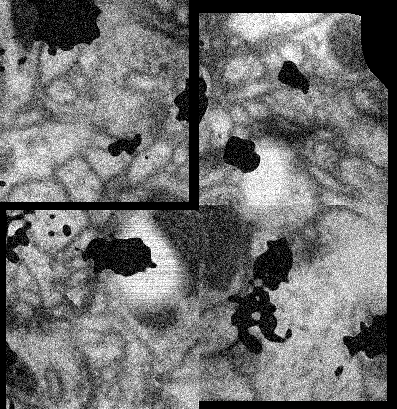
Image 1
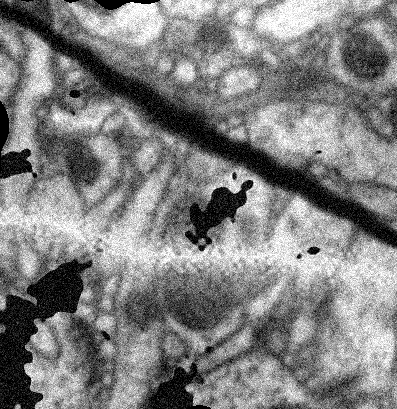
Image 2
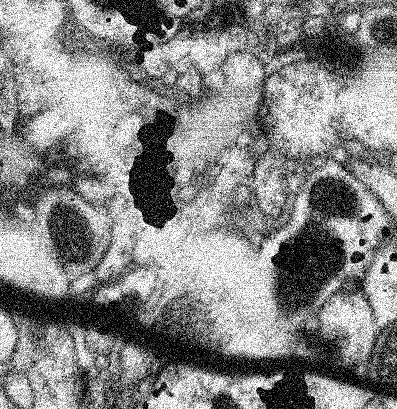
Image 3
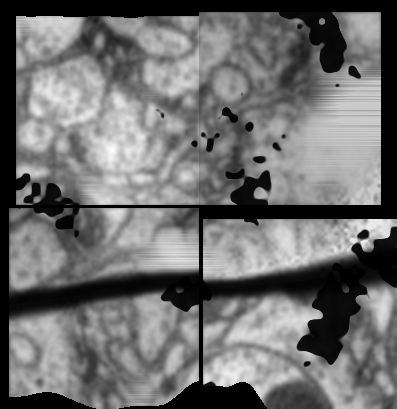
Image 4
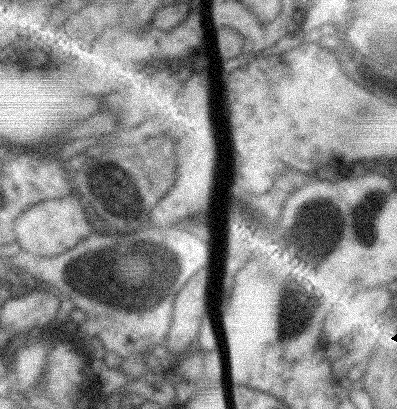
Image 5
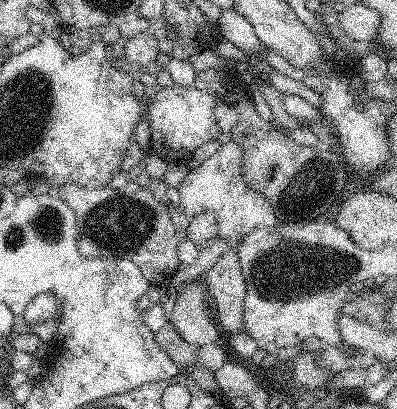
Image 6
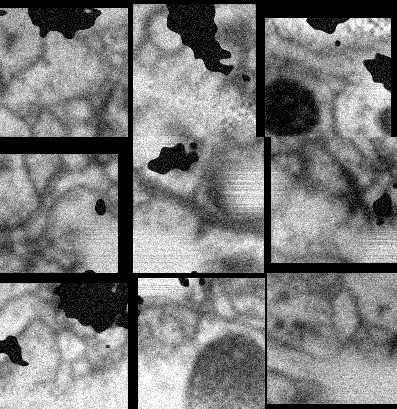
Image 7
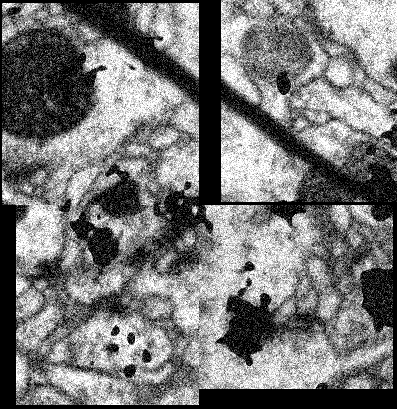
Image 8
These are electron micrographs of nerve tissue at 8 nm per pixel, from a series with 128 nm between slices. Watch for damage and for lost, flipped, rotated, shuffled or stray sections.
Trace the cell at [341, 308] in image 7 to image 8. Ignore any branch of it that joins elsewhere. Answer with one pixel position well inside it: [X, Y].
[328, 302]

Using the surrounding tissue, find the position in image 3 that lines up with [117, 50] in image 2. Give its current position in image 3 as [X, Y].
[125, 48]

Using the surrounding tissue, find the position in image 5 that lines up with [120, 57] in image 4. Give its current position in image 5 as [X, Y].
[121, 20]

